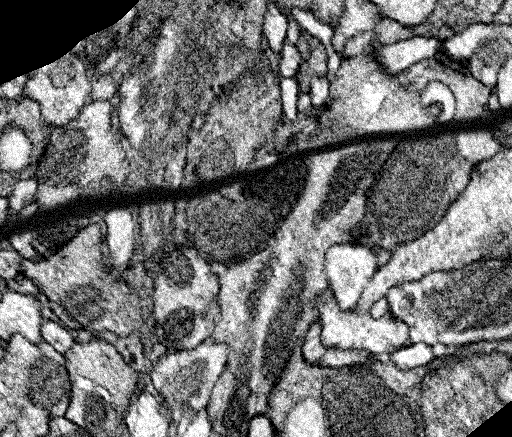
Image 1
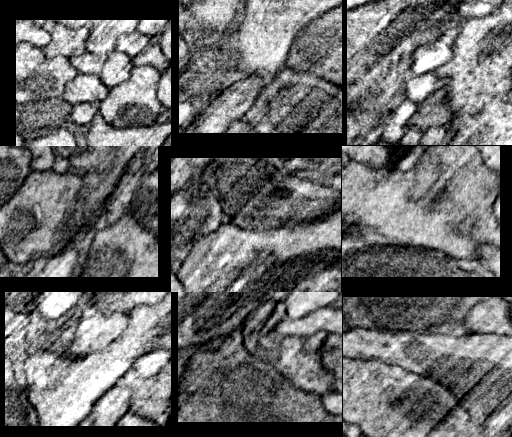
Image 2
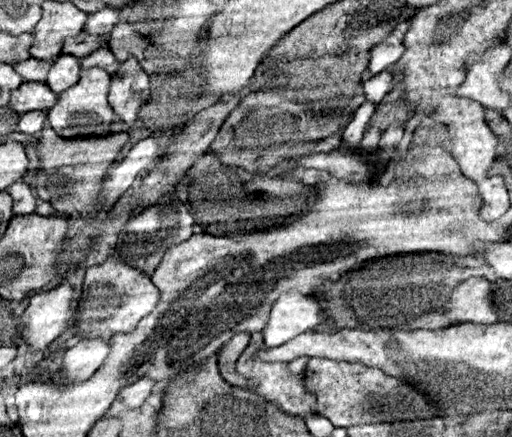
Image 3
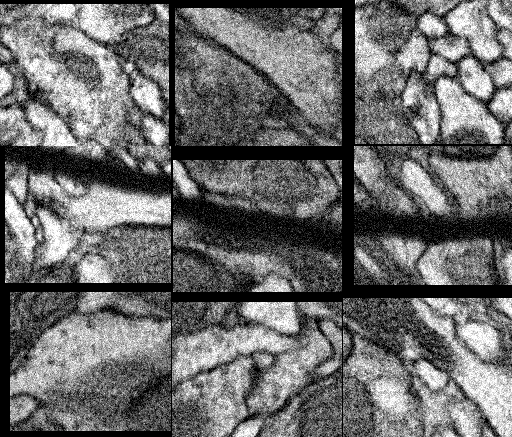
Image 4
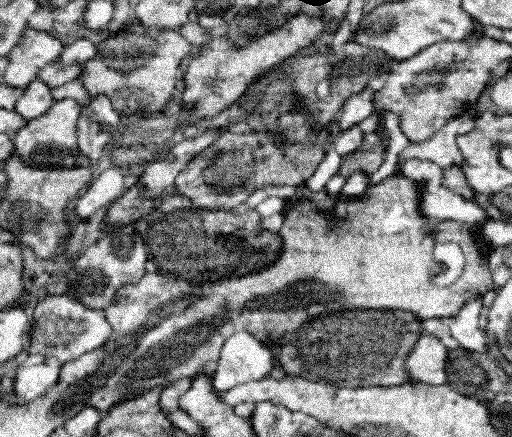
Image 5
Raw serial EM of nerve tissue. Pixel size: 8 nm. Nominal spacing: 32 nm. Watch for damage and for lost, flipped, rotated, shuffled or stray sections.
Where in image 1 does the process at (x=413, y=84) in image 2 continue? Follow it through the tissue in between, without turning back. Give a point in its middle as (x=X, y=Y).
(x=289, y=67)

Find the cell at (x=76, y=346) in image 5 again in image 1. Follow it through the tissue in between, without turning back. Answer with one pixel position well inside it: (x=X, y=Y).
(x=185, y=379)

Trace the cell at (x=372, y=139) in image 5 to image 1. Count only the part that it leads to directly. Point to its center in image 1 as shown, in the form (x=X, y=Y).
(x=315, y=56)

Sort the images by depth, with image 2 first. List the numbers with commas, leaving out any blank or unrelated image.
2, 3, 4, 5, 1

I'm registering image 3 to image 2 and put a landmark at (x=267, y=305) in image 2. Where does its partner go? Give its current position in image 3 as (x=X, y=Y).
(x=242, y=335)

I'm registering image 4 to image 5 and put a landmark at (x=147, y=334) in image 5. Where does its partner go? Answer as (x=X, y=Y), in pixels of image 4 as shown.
(x=379, y=266)

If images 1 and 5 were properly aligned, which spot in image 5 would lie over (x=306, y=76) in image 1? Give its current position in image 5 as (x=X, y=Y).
(x=355, y=162)

